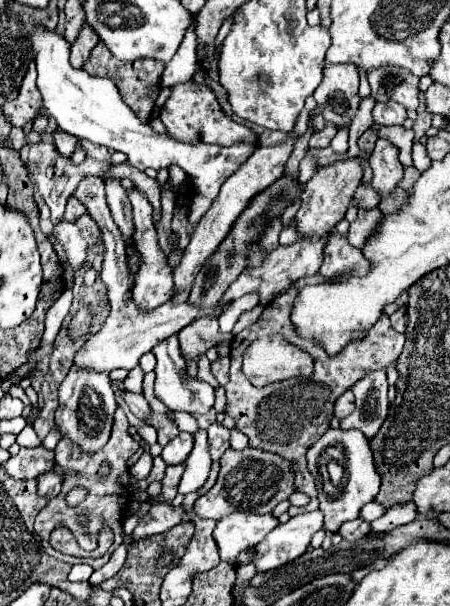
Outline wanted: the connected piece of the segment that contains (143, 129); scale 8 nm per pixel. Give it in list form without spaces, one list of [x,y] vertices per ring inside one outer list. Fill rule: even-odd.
[[[36,25],[32,35],[32,49],[36,51],[36,67],[38,67],[38,89],[44,99],[46,113],[56,121],[56,125],[80,139],[88,139],[96,145],[106,145],[116,151],[128,155],[128,163],[136,169],[144,171],[148,167],[160,169],[172,163],[180,165],[192,177],[192,195],[189,202],[188,221],[196,226],[208,211],[212,199],[218,195],[222,183],[254,153],[252,145],[190,145],[174,141],[170,135],[154,133],[150,125],[142,123],[136,113],[122,101],[116,85],[110,79],[100,79],[88,75],[84,69],[74,69],[68,61],[70,43],[54,29],[44,25]]]

